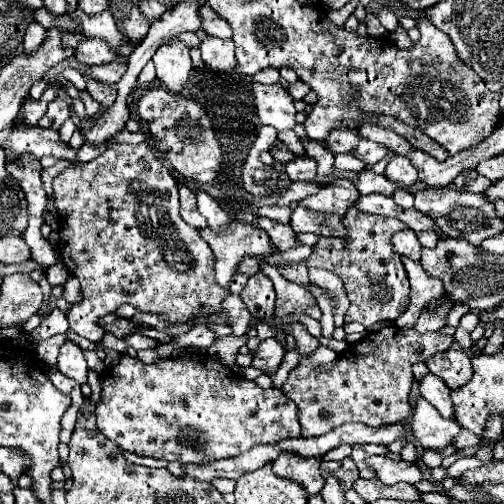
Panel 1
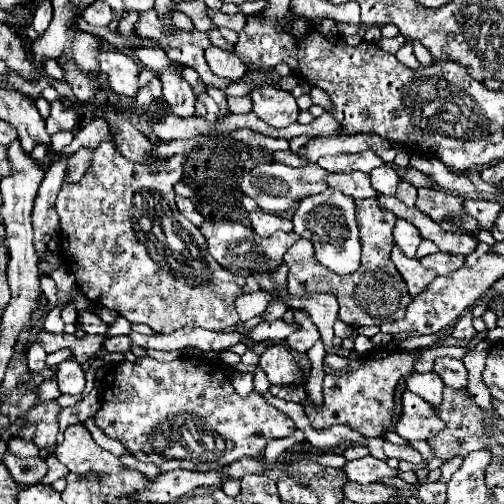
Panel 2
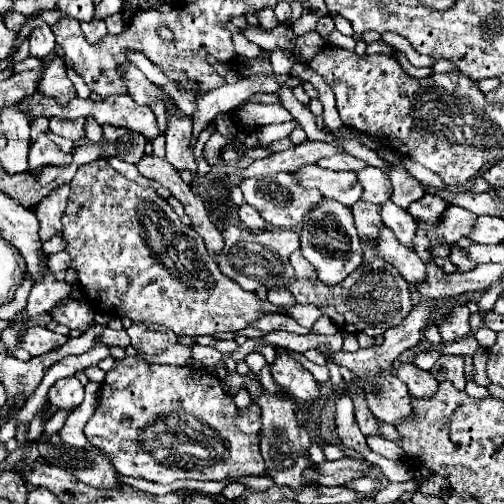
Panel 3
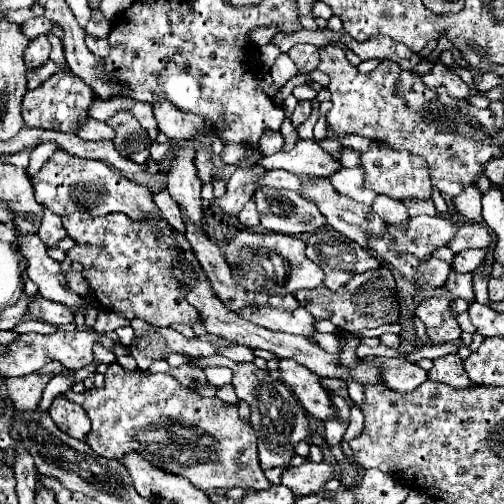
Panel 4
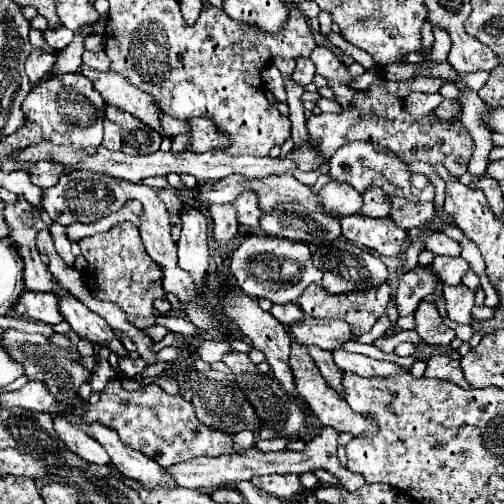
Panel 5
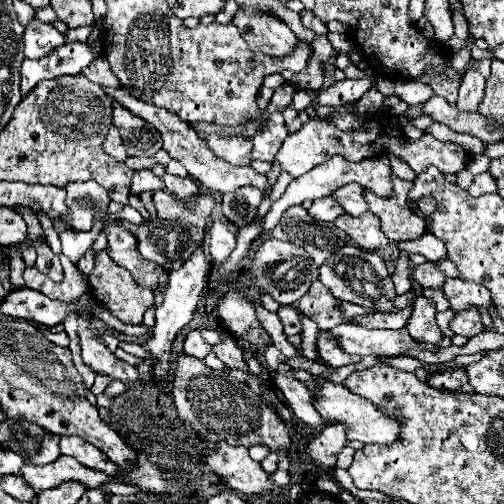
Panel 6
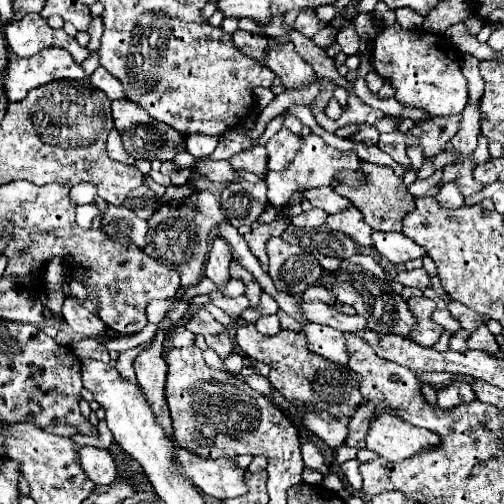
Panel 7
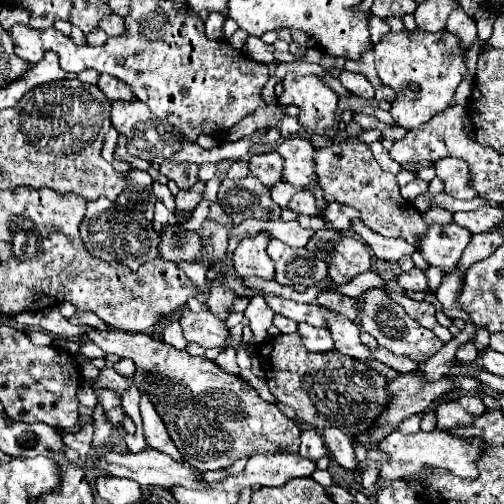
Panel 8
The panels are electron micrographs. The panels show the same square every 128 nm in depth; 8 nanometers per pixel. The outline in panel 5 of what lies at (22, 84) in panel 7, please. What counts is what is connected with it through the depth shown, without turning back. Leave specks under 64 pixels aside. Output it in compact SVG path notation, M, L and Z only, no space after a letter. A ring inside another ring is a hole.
M100 34L86 36L86 38L84 38L84 50L92 50L92 52L104 50L104 36L100 36ZM32 50L30 56L26 58L26 74L32 86L36 86L46 74L52 72L56 64L56 54L48 54L42 50Z

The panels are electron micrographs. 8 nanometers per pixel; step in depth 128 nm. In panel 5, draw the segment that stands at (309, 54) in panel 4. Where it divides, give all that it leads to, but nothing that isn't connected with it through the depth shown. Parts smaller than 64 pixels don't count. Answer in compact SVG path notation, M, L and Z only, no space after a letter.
M298 58L292 80L300 86L306 86L312 82L312 78L314 78L314 62L310 58Z

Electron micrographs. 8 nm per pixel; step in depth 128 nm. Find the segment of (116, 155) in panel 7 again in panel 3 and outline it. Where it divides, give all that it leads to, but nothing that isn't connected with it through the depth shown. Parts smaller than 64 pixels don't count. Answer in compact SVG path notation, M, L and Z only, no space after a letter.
M52 117L49 119L49 131L64 136L68 140L82 140L86 138L86 118L76 118L76 120L62 120L62 118Z

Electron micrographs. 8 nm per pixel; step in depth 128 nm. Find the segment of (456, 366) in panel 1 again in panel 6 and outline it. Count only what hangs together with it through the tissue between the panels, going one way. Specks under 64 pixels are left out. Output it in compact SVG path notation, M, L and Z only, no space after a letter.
M442 370L436 374L428 376L428 384L432 388L442 388L442 390L450 390L450 392L474 392L472 386L468 384L468 376L464 370Z

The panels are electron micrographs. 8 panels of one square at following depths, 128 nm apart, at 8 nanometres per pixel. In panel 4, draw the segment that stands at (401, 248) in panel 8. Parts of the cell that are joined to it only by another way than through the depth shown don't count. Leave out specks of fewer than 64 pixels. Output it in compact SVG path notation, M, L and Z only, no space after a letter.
M470 224L458 228L456 236L446 244L452 252L462 252L468 248L488 248L492 244L492 230L486 224Z

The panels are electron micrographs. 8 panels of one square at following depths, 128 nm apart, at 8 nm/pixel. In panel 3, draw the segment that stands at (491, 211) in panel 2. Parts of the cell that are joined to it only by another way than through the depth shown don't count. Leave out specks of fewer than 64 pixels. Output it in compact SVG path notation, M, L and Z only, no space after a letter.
M448 206L440 224L418 222L414 238L415 252L425 264L431 263L433 256L428 252L436 246L450 245L462 237L468 237L476 218L478 218L476 214L460 206Z

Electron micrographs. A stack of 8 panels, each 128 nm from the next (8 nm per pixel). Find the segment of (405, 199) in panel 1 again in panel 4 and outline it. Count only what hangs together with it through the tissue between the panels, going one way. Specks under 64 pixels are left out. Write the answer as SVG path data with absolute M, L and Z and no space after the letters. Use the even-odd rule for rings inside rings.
M372 142L366 152L360 152L360 166L364 170L364 186L374 190L376 194L386 194L396 200L404 198L432 198L432 180L428 166L420 156L414 156L410 152L400 152L394 150L390 144L380 144ZM368 158L374 158L368 164Z

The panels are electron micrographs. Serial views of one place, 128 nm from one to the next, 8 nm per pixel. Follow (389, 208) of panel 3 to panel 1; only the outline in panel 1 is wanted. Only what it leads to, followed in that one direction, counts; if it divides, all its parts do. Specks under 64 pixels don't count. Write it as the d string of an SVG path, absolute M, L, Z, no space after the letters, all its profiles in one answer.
M404 228L404 230L396 232L396 234L392 236L392 244L394 244L394 250L396 250L400 256L408 256L410 260L420 260L422 246L420 246L420 242L418 242L416 232L412 232L410 228Z

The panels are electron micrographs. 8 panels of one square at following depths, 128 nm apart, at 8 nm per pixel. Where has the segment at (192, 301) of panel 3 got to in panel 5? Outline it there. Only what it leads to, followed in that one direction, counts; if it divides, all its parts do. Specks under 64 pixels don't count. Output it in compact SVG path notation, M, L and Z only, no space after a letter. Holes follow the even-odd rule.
M124 222L114 226L108 232L96 234L86 242L78 242L82 248L82 256L88 260L86 270L86 284L90 286L92 294L98 300L106 300L116 304L120 310L126 312L128 322L136 328L144 330L154 326L154 300L162 298L166 292L162 288L160 268L152 262L152 258L144 252L144 244L140 240L140 232L134 224ZM304 318L288 328L288 332L304 346L316 344L324 350L338 350L350 340L358 340L358 336L344 324L342 320L320 320L320 318Z

